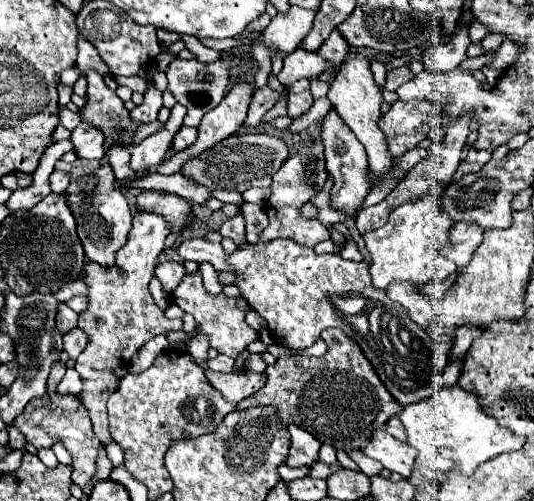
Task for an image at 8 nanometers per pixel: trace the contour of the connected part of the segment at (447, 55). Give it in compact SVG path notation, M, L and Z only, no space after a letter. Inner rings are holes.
M471 22L461 26L459 32L447 44L429 48L425 52L425 62L423 62L425 70L445 72L445 70L457 68L467 58L467 48L471 44L471 40L469 40L469 26L471 26Z

